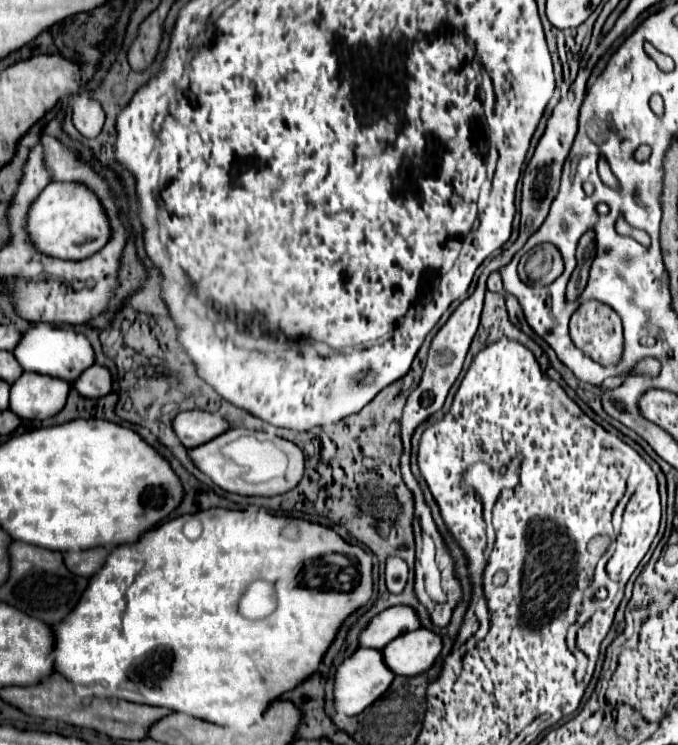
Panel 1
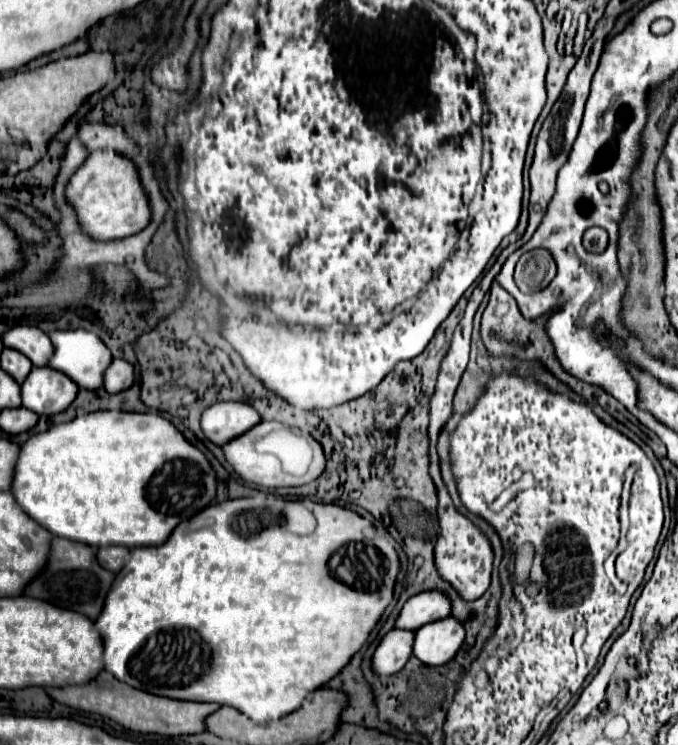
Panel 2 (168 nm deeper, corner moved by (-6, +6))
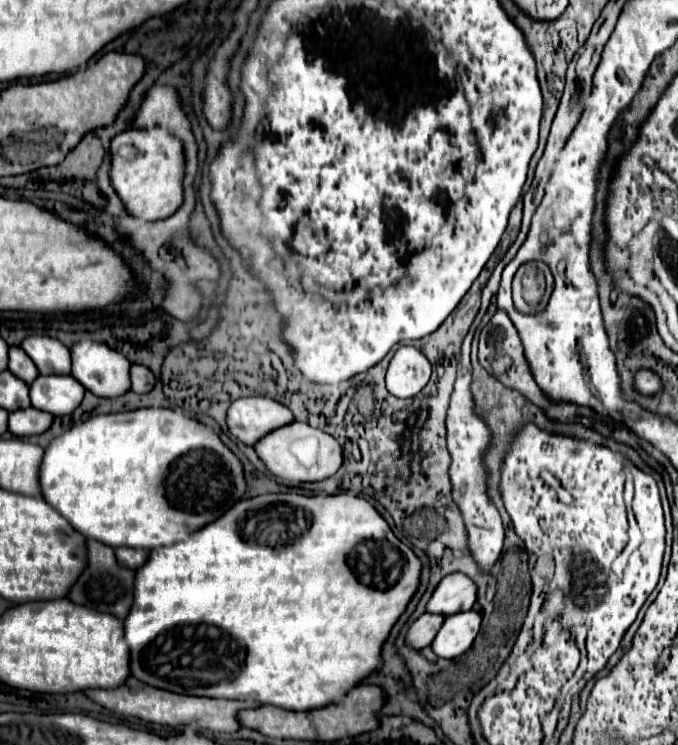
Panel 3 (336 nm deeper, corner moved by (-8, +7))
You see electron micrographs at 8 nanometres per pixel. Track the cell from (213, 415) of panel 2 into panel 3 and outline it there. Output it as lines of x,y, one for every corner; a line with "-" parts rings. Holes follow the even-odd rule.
268,396
238,398
228,410
230,434
248,446
254,446
266,432
290,422
294,422
292,410

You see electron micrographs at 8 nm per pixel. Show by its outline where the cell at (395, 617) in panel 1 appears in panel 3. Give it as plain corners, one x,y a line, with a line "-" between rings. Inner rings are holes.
452,572
446,578
442,578
426,610
446,616
466,612
472,610
472,606
476,604
476,594
478,594
478,586
466,574

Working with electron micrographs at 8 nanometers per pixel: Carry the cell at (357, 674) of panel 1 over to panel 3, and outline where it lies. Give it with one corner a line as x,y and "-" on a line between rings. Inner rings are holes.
424,614
424,616
420,616
414,624
412,624
412,628
410,628
410,632
408,632
408,644
410,646
414,646
414,648
424,648
424,646
430,646
432,644
432,640
434,640
434,636
438,634
438,628
442,626
442,620
444,620
446,616
442,616
442,614

